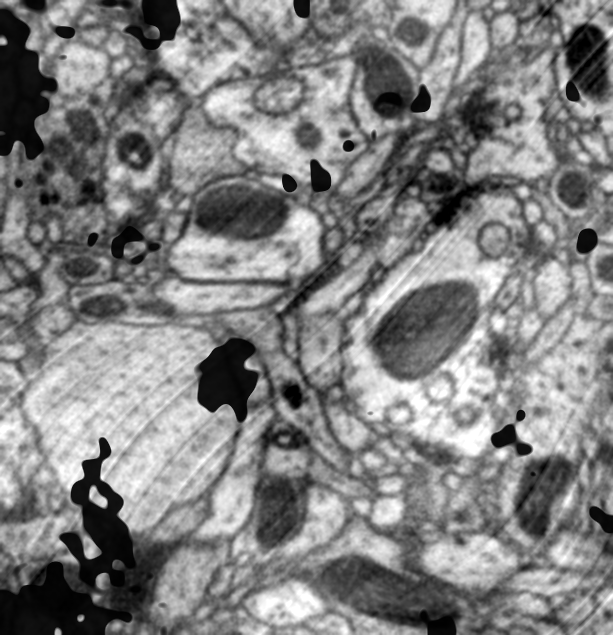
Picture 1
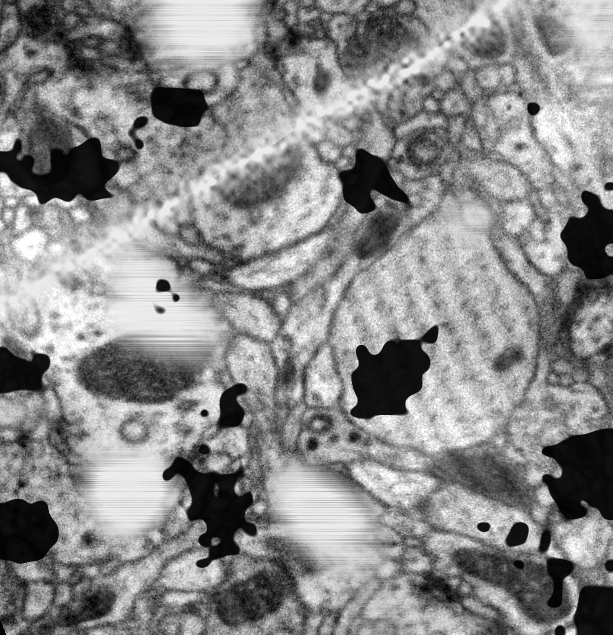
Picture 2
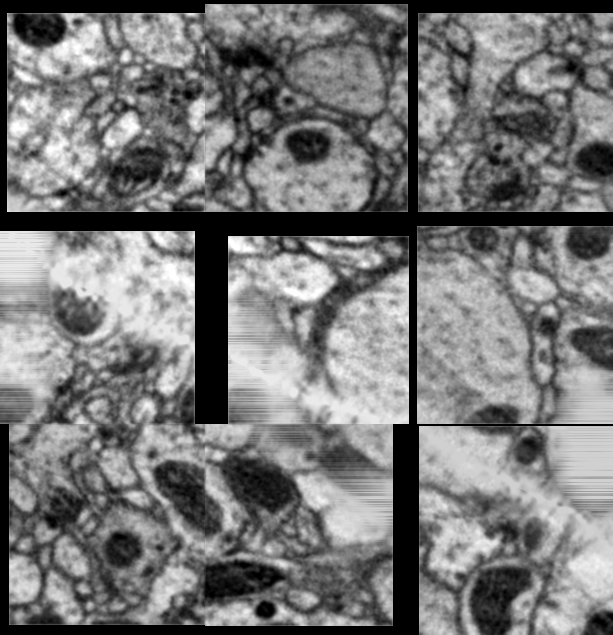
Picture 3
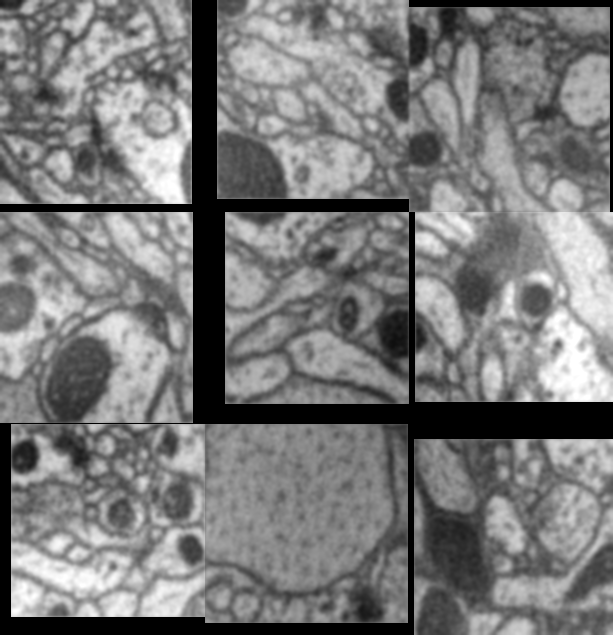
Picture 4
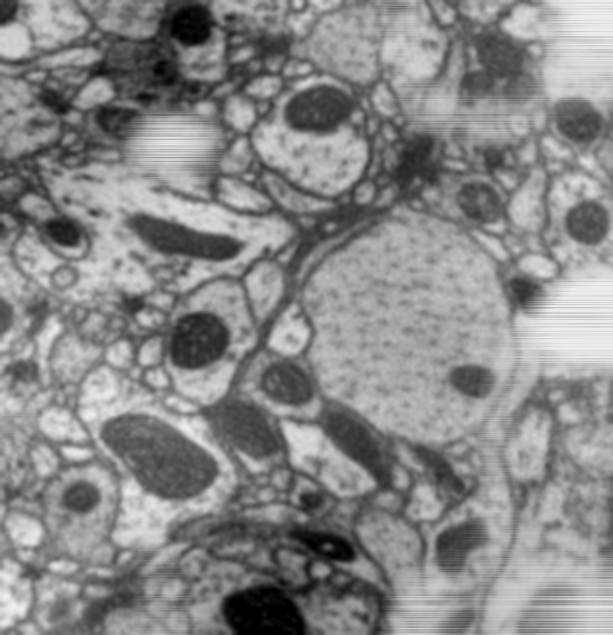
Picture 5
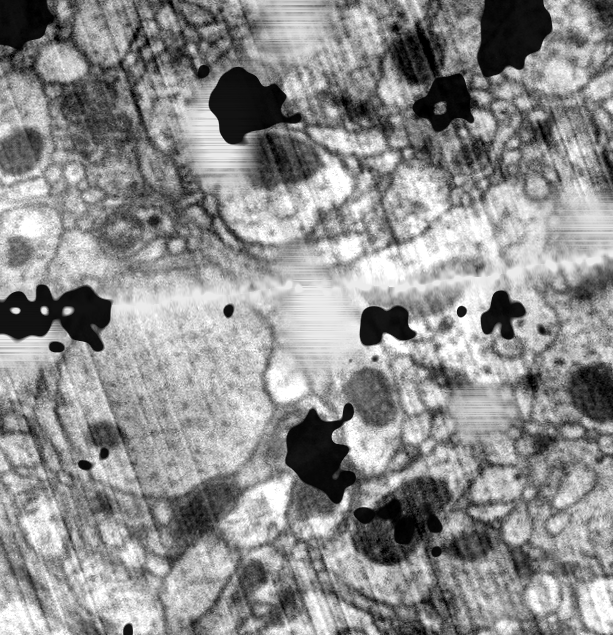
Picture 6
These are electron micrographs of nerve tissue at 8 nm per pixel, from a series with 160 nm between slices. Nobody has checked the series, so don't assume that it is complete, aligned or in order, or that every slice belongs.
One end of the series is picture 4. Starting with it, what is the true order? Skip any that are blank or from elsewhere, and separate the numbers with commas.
4, 1, 2, 6, 5, 3

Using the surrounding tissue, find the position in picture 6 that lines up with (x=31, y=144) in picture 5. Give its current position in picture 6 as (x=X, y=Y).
(x=545, y=193)

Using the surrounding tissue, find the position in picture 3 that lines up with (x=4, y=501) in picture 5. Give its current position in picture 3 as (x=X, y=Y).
(x=53, y=541)

